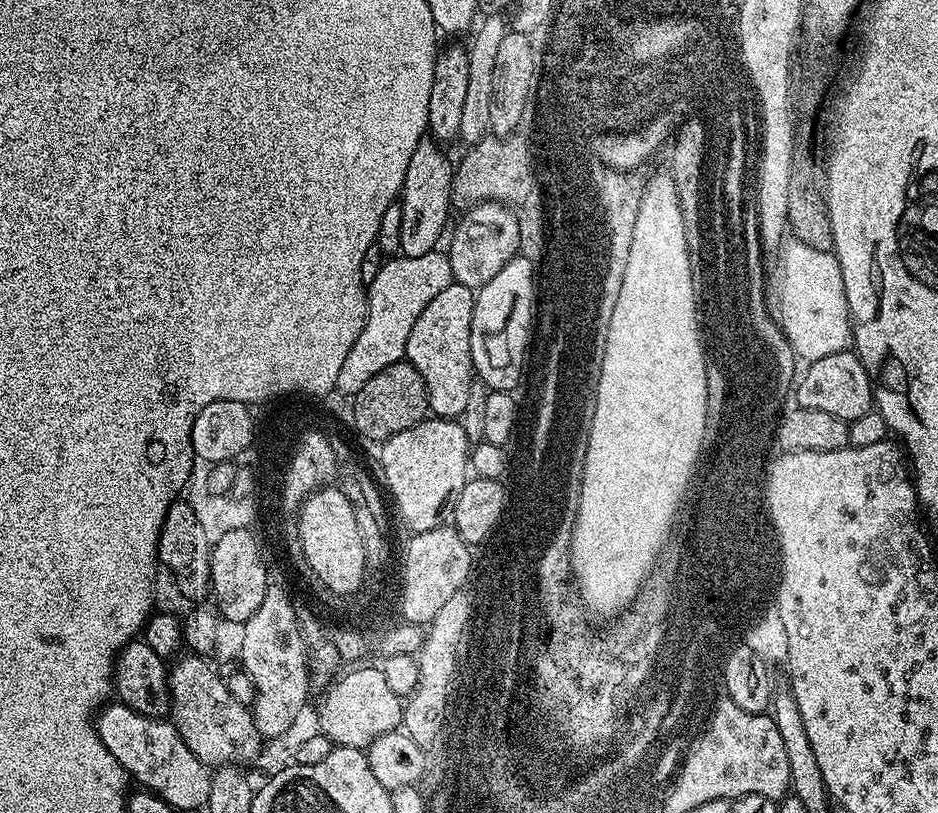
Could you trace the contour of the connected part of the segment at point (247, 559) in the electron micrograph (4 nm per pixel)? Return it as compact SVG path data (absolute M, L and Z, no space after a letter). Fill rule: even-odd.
M242 528L230 530L222 537L215 537L210 553L210 590L213 598L216 598L215 607L223 619L225 616L226 619L233 620L236 626L243 625L245 620L256 613L270 587L261 541L256 541L250 533L252 532L248 528Z

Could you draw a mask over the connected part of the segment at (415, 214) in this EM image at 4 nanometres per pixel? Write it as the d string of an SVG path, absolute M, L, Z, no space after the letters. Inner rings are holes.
M425 138L414 146L414 154L410 157L410 166L406 166L406 178L404 187L400 189L398 201L402 206L401 248L400 252L405 257L419 258L424 254L437 251L440 235L448 224L448 211L453 211L452 202L452 174L453 161L448 161L448 156L440 148L441 145L435 139Z

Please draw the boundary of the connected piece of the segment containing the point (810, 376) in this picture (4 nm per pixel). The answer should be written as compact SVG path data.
M855 351L826 354L826 358L813 360L805 368L808 369L805 372L803 369L802 375L794 384L794 400L796 396L795 403L799 407L826 410L826 414L834 414L834 418L842 418L849 422L873 411L872 383Z

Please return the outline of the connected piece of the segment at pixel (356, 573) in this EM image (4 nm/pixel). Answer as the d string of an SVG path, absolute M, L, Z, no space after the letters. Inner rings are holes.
M325 486L311 492L300 505L298 515L298 532L317 574L324 576L327 584L332 584L332 589L339 592L354 590L356 584L364 585L364 535L358 530L358 518L354 518L350 498L342 494L340 487Z

